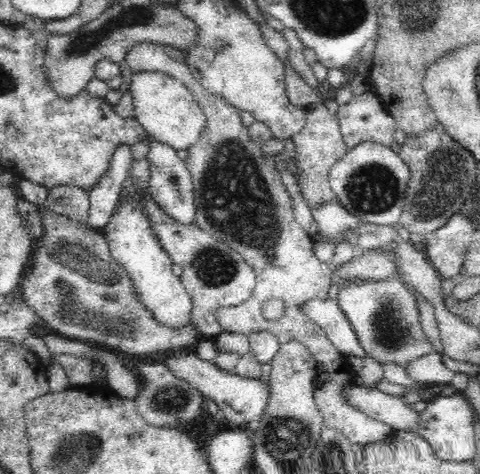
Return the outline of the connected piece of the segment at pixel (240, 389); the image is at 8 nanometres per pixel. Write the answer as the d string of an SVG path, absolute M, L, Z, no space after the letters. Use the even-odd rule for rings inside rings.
M185 352L173 354L171 358L167 358L165 366L171 368L175 378L185 380L203 398L213 400L219 408L219 418L225 418L227 422L231 422L235 426L241 426L241 424L247 424L247 422L259 422L265 408L267 408L269 398L273 396L271 380L249 380L249 378L237 376L235 372L223 372L213 362L199 360L197 354L185 354Z

